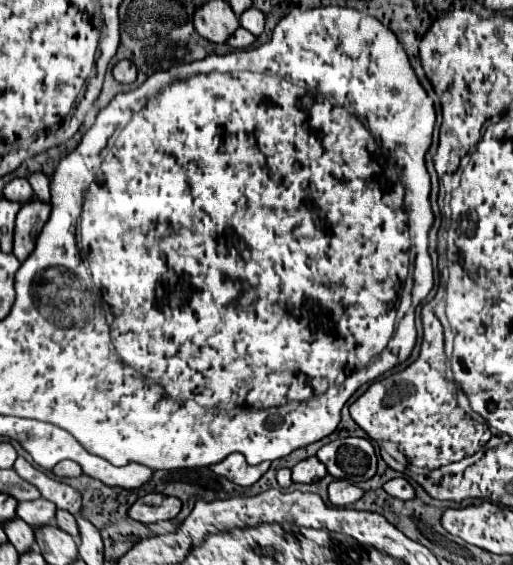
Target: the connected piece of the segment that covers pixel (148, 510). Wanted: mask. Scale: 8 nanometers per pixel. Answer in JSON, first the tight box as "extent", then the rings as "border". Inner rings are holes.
{"extent":[127,493,181,525],"border":[[[149,493],[131,505],[127,515],[133,521],[149,525],[149,523],[157,523],[161,519],[173,519],[179,511],[181,511],[181,501],[177,497]]]}

